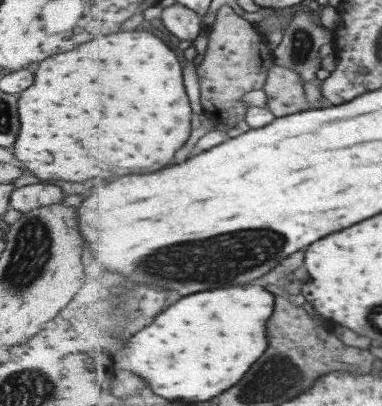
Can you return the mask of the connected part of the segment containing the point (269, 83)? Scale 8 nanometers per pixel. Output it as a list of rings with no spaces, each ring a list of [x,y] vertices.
[[[275,63],[262,88],[269,95],[268,107],[277,118],[312,109],[306,95],[305,81],[301,73],[293,69]]]

